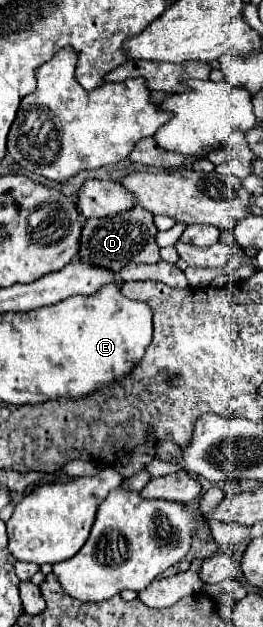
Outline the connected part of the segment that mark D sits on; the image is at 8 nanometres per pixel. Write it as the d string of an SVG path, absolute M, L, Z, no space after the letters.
M135 206L127 212L113 214L107 218L89 218L85 220L83 234L81 234L81 248L79 248L79 260L97 268L111 270L115 276L121 272L121 268L129 264L155 264L161 260L159 246L155 242L157 226L153 224L153 214L145 212L145 208Z

